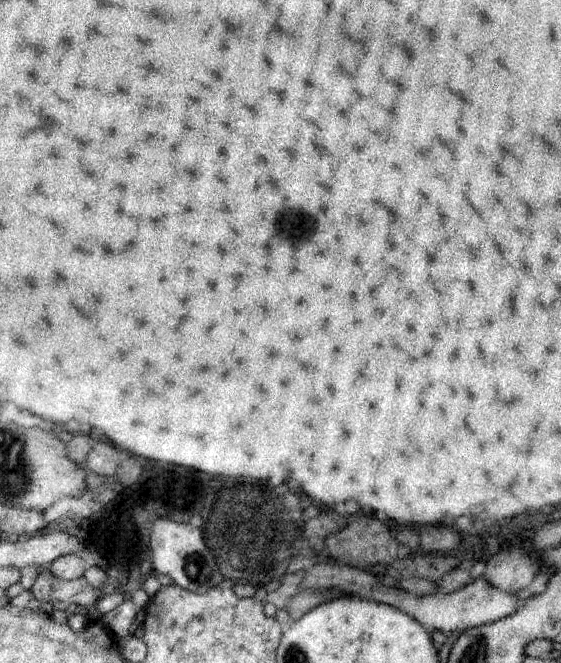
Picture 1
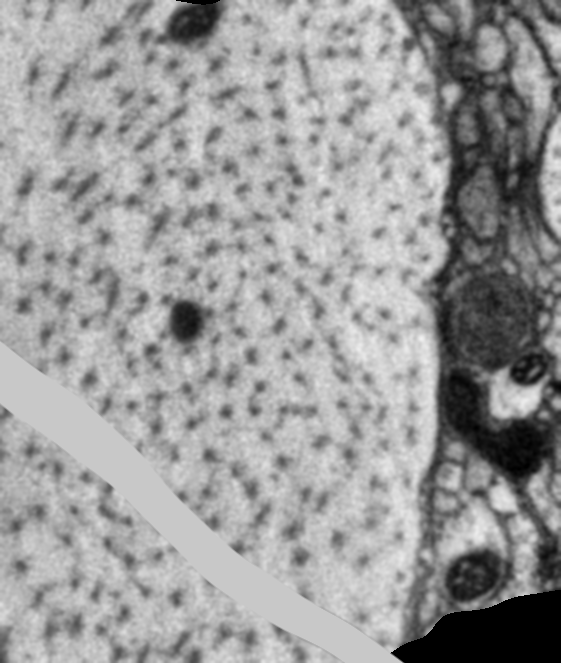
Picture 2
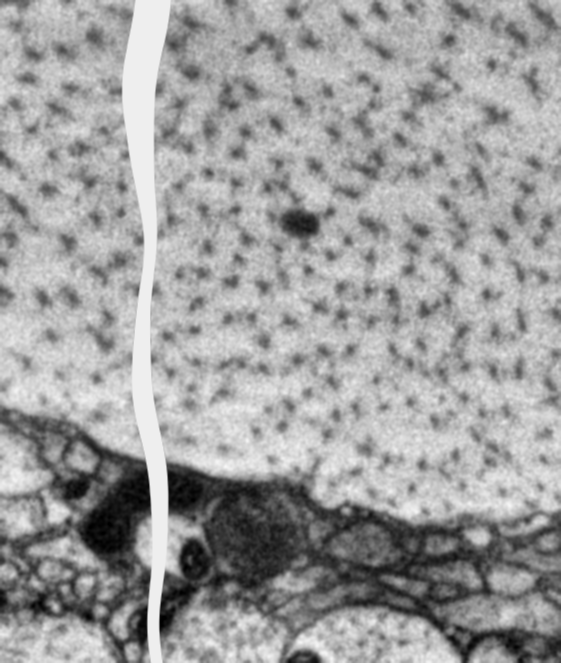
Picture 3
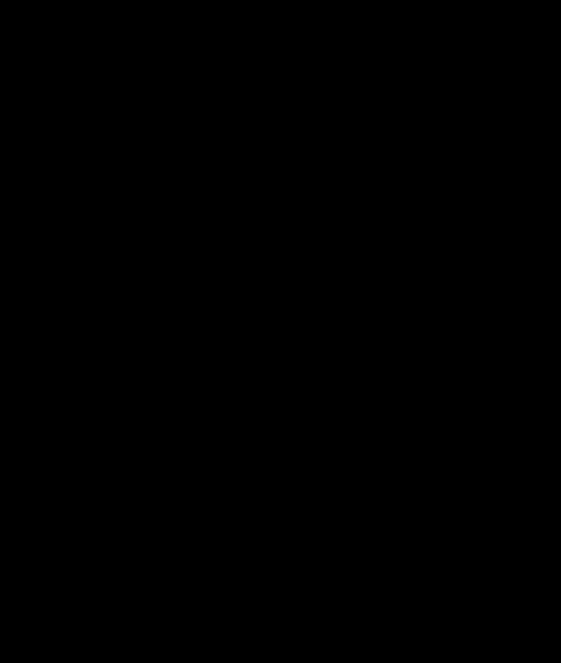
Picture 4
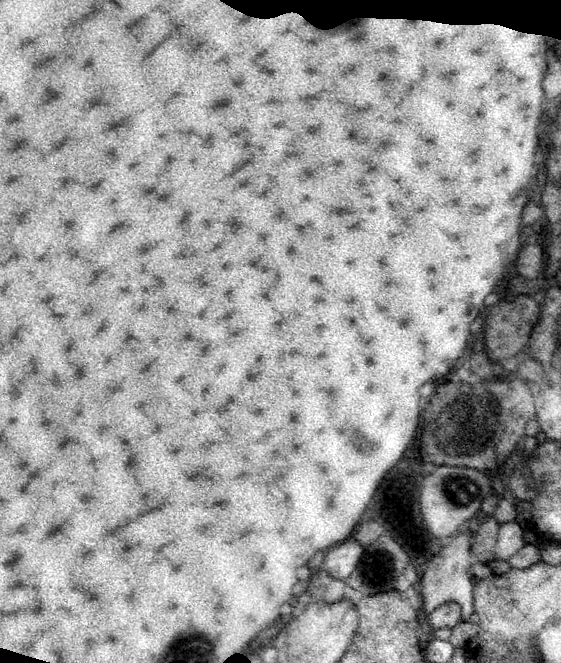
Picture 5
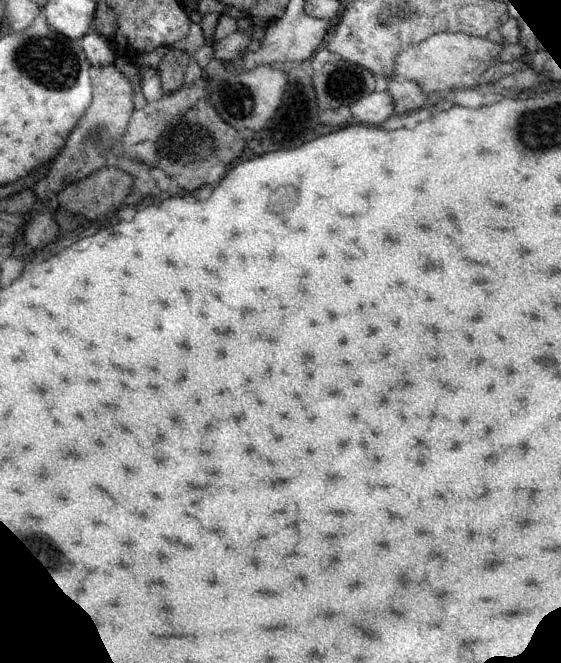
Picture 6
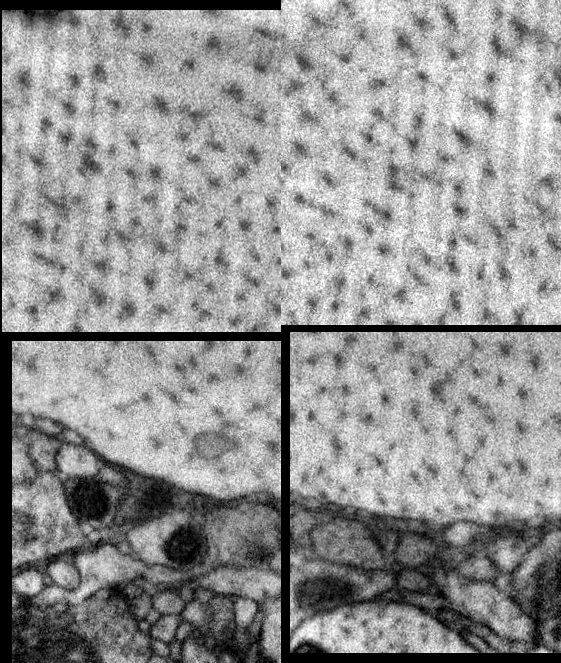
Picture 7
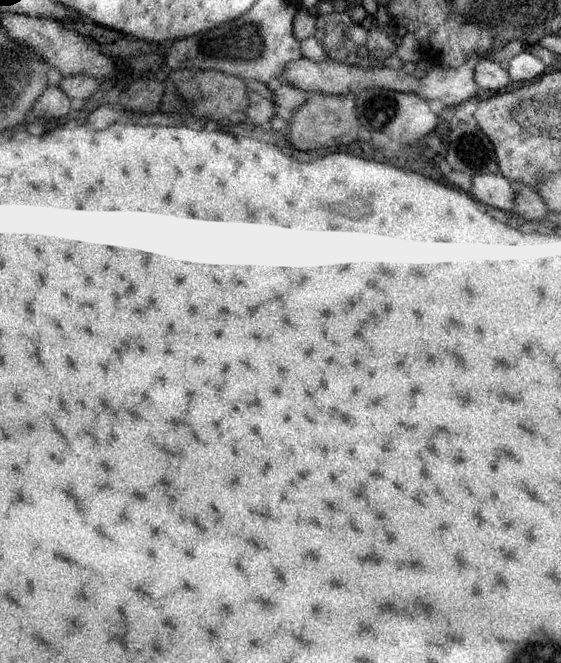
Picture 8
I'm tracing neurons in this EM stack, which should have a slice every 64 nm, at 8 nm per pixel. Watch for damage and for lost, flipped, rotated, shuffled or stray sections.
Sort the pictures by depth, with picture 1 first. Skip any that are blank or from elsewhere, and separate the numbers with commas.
1, 2, 3, 5, 6, 7, 8

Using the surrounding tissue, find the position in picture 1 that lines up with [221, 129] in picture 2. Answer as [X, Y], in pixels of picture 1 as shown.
[479, 299]

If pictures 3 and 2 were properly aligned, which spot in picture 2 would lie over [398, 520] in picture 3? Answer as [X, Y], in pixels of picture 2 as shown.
[452, 179]

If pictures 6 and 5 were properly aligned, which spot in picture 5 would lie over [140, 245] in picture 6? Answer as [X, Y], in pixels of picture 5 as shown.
[445, 317]

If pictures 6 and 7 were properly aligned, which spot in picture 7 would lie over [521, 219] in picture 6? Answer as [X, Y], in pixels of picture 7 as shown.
[23, 285]

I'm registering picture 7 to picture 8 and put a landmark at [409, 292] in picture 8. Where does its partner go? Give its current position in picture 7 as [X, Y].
[160, 381]

